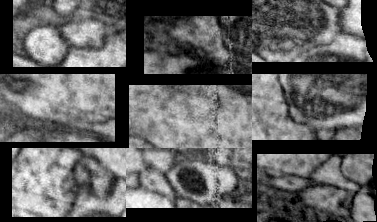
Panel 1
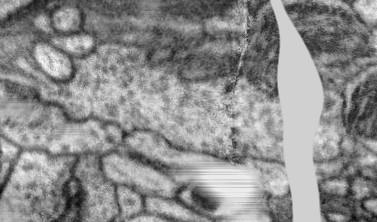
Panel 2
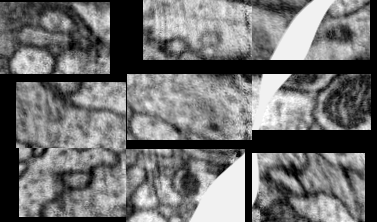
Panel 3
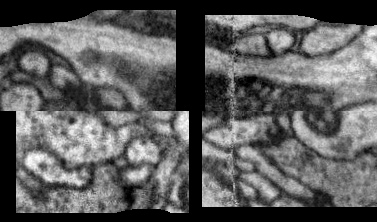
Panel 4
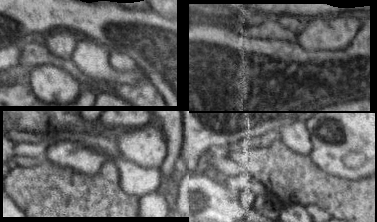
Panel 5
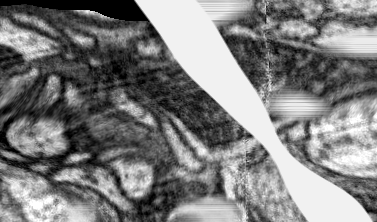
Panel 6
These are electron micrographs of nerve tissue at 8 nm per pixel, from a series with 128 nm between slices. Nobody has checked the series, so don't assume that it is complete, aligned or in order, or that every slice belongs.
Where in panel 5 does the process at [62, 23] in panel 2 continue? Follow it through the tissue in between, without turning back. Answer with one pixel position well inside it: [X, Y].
[62, 45]

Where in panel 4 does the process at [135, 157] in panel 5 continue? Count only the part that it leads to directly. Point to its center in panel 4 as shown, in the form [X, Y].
[142, 150]

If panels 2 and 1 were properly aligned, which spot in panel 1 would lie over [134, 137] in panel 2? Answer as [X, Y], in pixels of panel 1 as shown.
[106, 129]

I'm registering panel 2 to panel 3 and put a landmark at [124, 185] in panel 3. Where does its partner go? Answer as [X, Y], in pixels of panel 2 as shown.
[99, 201]

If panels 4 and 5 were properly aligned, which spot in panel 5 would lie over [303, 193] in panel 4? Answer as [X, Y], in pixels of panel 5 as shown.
[318, 203]

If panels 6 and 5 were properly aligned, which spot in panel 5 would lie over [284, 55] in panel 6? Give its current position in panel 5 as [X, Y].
[259, 64]

